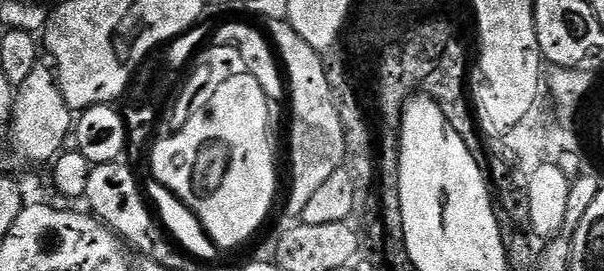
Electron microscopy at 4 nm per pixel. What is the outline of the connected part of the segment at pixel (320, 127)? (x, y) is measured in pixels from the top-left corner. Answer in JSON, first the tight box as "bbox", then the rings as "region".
{"bbox":[266,18,345,218],"region":[[[271,18],[266,21],[266,35],[269,37],[278,59],[281,61],[282,67],[285,69],[285,80],[289,85],[289,100],[291,96],[291,197],[287,200],[287,212],[295,218],[302,217],[305,206],[309,203],[309,198],[313,198],[313,193],[321,187],[325,181],[333,174],[333,170],[344,167],[343,159],[345,158],[345,134],[341,130],[341,118],[337,114],[337,106],[333,106],[333,94],[329,94],[329,78],[327,77],[327,64],[324,57],[317,51],[313,50],[313,46],[309,46],[309,42],[305,42],[305,38],[301,38],[301,34],[297,34],[297,30],[293,30],[293,26],[287,23],[283,18]]]}

